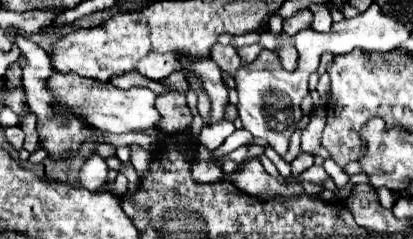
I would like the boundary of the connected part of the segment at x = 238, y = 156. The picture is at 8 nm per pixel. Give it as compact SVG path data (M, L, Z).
M251 145L241 146L235 151L231 152L230 154L224 155L219 159L219 162L217 164L222 165L223 162L226 160L233 160L237 163L242 163L245 160L245 156L247 152L249 151L249 148Z

